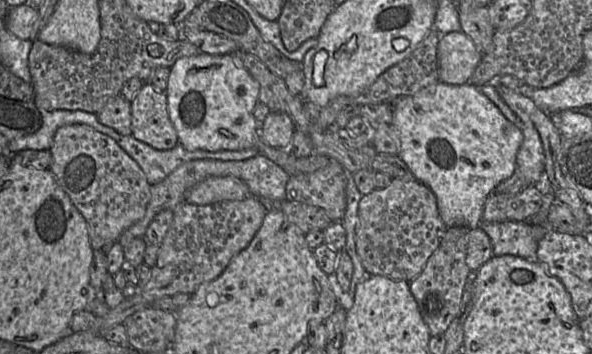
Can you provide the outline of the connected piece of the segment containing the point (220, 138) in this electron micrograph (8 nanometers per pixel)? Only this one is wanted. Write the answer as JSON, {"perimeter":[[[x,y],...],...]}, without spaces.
{"perimeter":[[[200,53],[184,56],[171,67],[166,96],[170,119],[179,142],[187,150],[241,150],[256,148],[282,167],[290,176],[299,172],[289,147],[277,148],[261,137],[255,125],[254,108],[260,92],[259,82],[232,55]]]}

